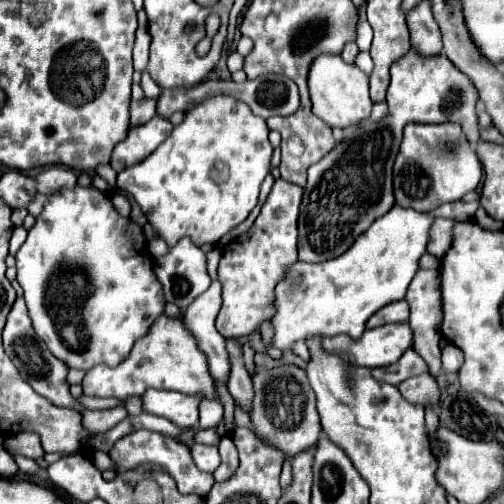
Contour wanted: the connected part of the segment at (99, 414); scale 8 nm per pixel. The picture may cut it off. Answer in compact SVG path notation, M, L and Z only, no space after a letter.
M115 406L109 410L85 410L83 412L83 426L93 432L93 434L101 434L105 430L109 430L111 426L115 426L117 422L121 422L127 416L125 406Z

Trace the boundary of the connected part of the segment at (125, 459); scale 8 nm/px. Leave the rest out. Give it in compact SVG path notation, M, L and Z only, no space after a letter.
M137 430L125 438L121 438L111 450L109 456L113 458L113 462L117 464L117 470L131 470L133 466L141 464L141 462L155 462L161 464L169 470L169 474L175 478L177 488L181 494L197 494L197 496L207 496L209 490L213 488L215 480L211 474L201 474L197 470L197 466L191 460L189 454L189 446L181 444L179 440L171 438L171 436L163 436L159 432L151 432L151 430Z

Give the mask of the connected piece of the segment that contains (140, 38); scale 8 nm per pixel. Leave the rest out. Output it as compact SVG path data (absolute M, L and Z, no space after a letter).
M139 28L137 38L135 38L135 46L133 46L133 68L137 72L143 72L147 68L149 42L151 42L151 36L149 36L147 28Z

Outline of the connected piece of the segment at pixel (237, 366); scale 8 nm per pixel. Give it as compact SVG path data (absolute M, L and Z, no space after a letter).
M227 340L227 352L231 356L231 376L227 382L227 388L235 400L235 406L239 406L243 412L251 412L251 402L253 402L253 382L251 376L245 370L243 364L243 354L241 348L235 340Z

